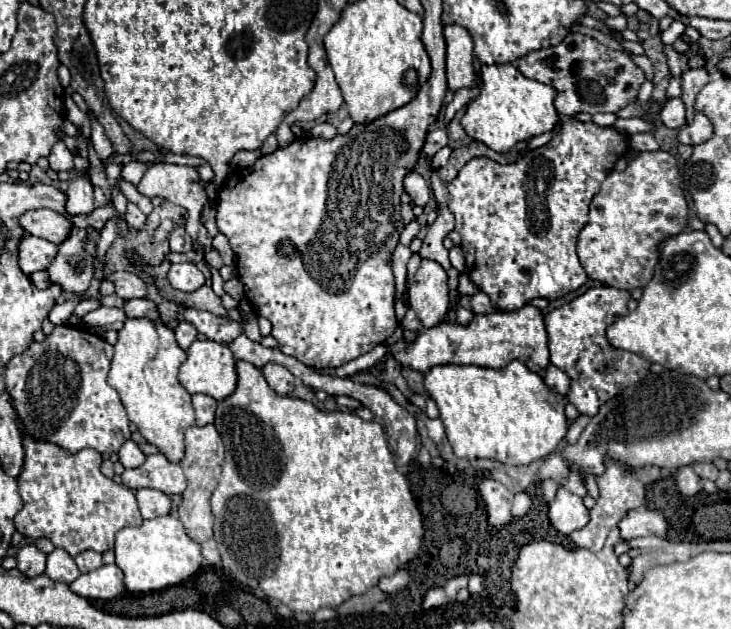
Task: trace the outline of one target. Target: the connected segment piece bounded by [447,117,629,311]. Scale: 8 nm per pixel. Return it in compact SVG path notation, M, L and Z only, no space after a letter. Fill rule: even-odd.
M565 119L557 137L529 151L517 163L499 165L489 157L473 157L447 185L449 209L455 215L455 231L461 235L467 275L489 295L495 309L515 311L531 299L559 299L577 291L587 273L577 257L577 235L587 225L589 203L601 187L607 171L627 151L627 137L611 127Z

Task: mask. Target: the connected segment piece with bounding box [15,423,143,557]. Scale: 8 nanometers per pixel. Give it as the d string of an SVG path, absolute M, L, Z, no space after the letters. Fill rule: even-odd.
M19 423L25 447L25 465L17 479L23 509L15 515L15 529L29 537L47 537L55 547L69 551L71 557L93 549L107 551L113 547L115 535L143 521L135 493L129 487L117 485L113 479L101 473L101 453L95 449L81 449L71 453L55 443L37 441L27 435L23 423Z

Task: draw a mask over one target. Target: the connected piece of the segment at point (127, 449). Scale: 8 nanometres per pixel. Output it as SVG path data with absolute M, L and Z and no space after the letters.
M127 439L123 443L123 447L119 449L119 461L123 463L125 469L133 469L133 467L139 467L145 461L145 455L133 439Z

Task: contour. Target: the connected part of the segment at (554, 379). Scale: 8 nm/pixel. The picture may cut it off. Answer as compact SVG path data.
M549 365L547 367L547 373L549 373L549 383L547 383L547 387L551 387L551 389L555 389L559 395L567 395L567 391L569 391L569 383L571 383L571 379L569 379L569 375L565 373L565 371L561 371L561 369L557 369L557 367L553 367L553 365Z

